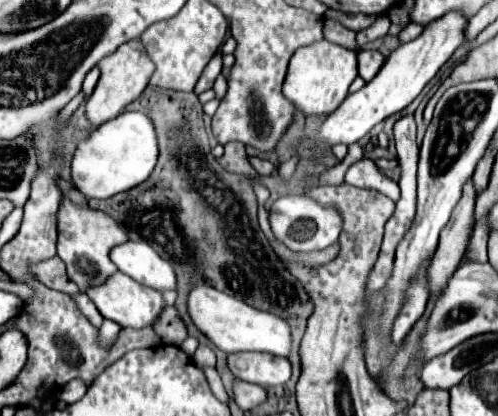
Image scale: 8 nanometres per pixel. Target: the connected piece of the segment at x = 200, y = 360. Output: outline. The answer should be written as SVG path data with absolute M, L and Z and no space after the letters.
M199 345L195 355L193 355L193 363L203 369L203 367L213 367L215 365L215 353L207 347L207 345Z

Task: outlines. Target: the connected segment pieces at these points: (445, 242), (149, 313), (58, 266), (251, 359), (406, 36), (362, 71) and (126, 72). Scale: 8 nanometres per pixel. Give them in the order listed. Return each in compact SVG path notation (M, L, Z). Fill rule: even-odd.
M469 179L467 187L463 187L463 199L459 199L459 203L455 205L455 211L451 213L451 219L447 221L447 227L443 227L441 231L439 247L429 267L429 289L431 289L431 295L435 297L441 295L449 277L459 267L459 261L467 247L467 239L473 231L471 227L473 211L475 211L475 187Z
M121 271L111 275L111 279L107 279L107 283L103 283L99 287L89 287L85 293L95 303L95 307L99 309L99 313L105 319L115 321L121 327L133 327L133 329L149 327L149 325L153 325L153 321L157 319L157 315L163 309L163 297L159 291L155 291L151 287L143 287L141 283L135 283L135 279L127 277Z
M53 257L53 259L47 259L43 263L37 263L37 267L31 267L31 271L49 289L55 289L55 291L61 291L61 293L67 293L67 295L81 293L79 287L75 287L75 283L71 283L67 279L67 271L65 271L63 261L59 257Z
M241 351L227 355L227 367L237 379L261 387L283 385L291 377L291 365L287 359L257 351Z
M409 23L397 37L399 37L399 43L407 43L407 41L413 41L417 35L421 35L423 31L423 25L417 25L417 23Z
M361 49L357 53L357 61L359 61L359 75L365 81L371 81L377 71L381 69L381 65L385 63L385 57L379 51L369 51L369 49Z
M139 39L123 43L115 53L103 57L97 63L97 67L101 69L99 83L97 83L93 95L85 101L87 119L95 127L99 127L101 123L105 123L105 121L117 117L119 113L123 113L125 105L129 105L133 99L137 99L143 93L143 89L147 87L147 83L151 79L151 71L155 71L155 65L151 63L147 53L143 51L143 43L139 43Z

